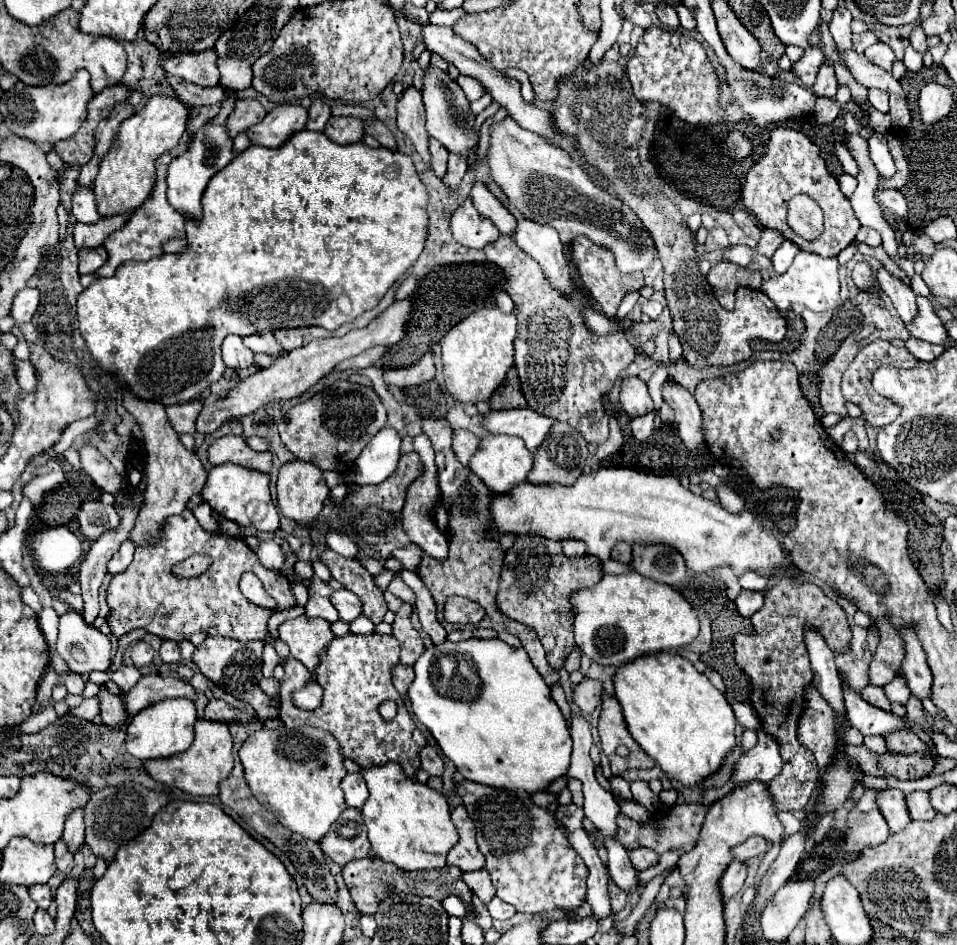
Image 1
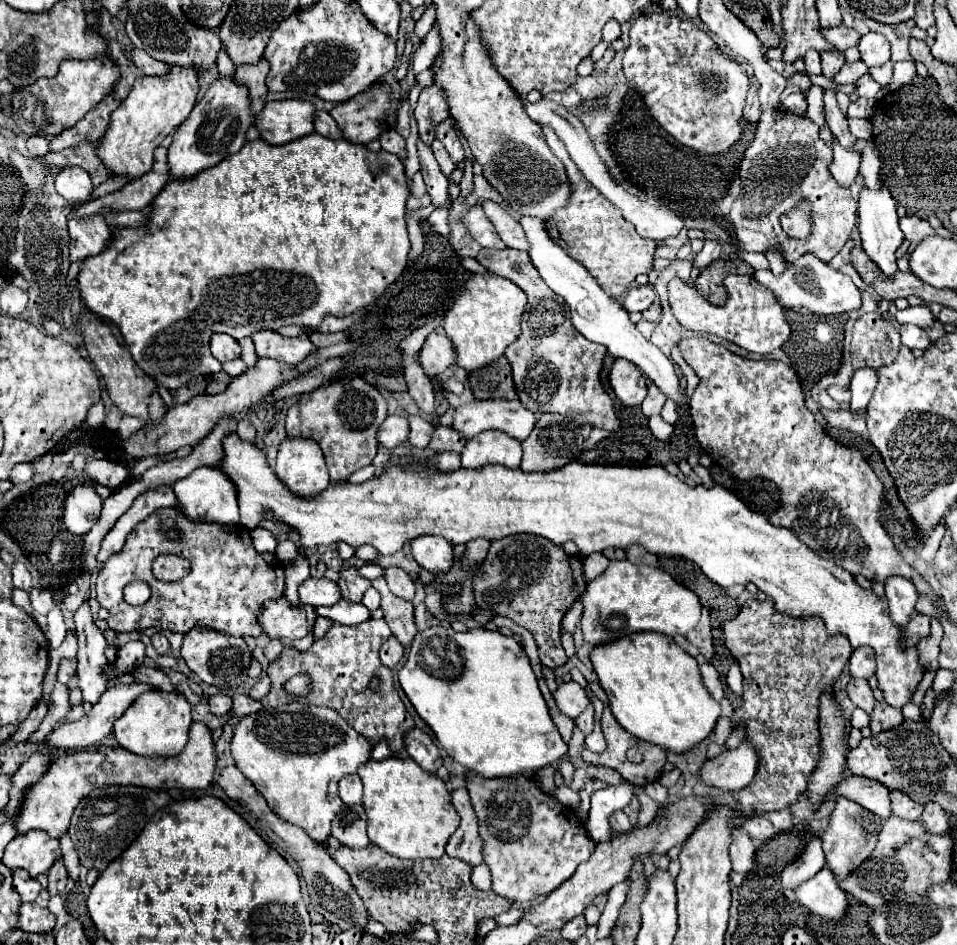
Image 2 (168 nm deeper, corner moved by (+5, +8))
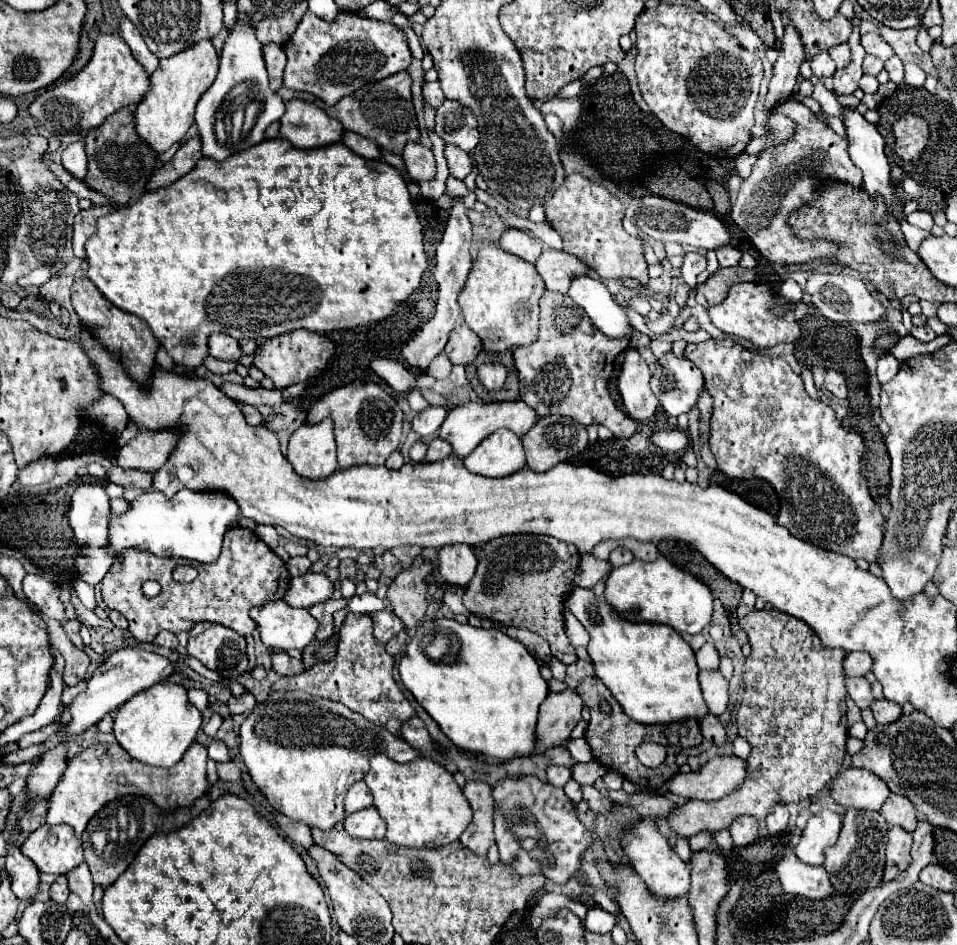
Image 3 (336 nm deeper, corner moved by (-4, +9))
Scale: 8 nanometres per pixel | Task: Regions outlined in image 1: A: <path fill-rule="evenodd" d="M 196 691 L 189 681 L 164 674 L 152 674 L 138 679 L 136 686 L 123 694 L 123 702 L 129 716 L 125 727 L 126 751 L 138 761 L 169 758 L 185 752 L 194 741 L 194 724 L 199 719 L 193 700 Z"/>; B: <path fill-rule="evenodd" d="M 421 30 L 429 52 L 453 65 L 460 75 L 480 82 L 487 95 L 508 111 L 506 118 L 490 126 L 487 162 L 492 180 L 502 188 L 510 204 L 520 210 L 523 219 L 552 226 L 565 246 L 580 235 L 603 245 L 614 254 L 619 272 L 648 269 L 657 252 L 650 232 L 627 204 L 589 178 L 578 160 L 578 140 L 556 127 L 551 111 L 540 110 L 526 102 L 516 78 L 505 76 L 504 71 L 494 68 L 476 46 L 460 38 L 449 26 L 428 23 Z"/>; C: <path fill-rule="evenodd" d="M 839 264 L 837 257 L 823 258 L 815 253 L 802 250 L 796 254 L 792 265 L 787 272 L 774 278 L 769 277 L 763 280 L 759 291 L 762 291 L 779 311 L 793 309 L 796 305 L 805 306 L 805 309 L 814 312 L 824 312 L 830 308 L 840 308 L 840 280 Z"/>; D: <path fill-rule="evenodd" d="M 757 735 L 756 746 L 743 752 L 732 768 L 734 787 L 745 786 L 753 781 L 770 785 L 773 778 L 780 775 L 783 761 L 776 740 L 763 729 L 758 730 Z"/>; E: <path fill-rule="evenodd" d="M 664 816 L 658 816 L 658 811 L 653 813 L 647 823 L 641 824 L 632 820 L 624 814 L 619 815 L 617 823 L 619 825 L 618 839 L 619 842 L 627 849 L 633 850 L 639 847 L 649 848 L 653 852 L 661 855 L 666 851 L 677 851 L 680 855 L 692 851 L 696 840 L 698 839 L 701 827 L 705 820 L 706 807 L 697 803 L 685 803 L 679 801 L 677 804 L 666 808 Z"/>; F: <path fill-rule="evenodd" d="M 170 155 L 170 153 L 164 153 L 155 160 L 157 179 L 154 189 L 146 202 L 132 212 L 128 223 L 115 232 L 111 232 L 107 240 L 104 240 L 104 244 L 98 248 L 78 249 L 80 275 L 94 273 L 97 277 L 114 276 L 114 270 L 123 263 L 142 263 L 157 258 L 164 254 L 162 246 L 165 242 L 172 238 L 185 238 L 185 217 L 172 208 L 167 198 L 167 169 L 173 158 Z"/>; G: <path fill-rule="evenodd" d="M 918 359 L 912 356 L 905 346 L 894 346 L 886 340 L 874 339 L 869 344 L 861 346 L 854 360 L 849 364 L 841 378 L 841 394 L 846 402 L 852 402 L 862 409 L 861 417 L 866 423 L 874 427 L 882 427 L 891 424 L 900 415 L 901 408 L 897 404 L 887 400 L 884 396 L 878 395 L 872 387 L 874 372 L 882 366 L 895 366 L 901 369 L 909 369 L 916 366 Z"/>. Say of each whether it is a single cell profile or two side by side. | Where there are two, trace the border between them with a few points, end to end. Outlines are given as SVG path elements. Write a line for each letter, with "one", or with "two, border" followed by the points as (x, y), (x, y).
A: two, border (192, 701), (187, 697), (164, 699), (147, 705), (129, 717)
B: two, border (508, 115), (522, 127), (545, 137), (551, 143), (561, 147), (569, 155), (577, 159)
C: one
D: one
E: one
F: two, border (103, 244), (107, 259), (95, 273)
G: one

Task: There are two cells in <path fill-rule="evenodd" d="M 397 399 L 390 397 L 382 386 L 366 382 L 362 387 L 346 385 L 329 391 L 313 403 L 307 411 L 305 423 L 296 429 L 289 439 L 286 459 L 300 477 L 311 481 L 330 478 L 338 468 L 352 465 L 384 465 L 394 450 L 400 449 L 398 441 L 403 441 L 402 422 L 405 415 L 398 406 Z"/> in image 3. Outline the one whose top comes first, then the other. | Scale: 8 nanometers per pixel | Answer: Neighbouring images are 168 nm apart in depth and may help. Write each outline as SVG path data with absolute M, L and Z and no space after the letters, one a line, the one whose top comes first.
M366 382L362 387L346 385L329 391L313 403L307 411L305 421L316 424L330 418L334 423L339 468L352 465L384 465L394 450L400 449L398 441L403 441L402 422L405 415L398 406L397 399L390 397L382 386Z
M327 418L316 424L305 422L292 433L286 459L297 475L318 481L330 478L339 468L334 427Z

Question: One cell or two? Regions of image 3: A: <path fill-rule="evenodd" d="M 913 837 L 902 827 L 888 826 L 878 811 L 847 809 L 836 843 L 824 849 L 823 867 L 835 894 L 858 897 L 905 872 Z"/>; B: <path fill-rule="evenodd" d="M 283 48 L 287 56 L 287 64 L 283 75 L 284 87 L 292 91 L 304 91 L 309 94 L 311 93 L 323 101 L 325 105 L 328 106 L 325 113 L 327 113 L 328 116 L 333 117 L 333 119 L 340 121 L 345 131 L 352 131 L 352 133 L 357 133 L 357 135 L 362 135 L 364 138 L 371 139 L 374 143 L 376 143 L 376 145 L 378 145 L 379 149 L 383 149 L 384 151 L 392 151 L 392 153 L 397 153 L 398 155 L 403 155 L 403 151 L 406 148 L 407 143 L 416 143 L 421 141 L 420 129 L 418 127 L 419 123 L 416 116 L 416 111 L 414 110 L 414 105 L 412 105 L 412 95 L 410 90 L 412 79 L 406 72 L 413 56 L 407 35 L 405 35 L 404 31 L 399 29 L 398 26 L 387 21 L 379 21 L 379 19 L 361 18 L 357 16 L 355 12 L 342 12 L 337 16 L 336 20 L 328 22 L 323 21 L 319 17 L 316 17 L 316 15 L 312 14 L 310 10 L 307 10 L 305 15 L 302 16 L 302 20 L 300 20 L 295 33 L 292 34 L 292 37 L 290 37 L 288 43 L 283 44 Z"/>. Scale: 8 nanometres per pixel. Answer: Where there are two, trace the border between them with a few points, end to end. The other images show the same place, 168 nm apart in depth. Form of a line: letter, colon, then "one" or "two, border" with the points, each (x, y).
A: two, border (889, 826), (887, 828), (887, 842), (884, 849), (883, 881)
B: two, border (405, 70), (386, 75), (380, 80), (368, 82), (328, 106)

